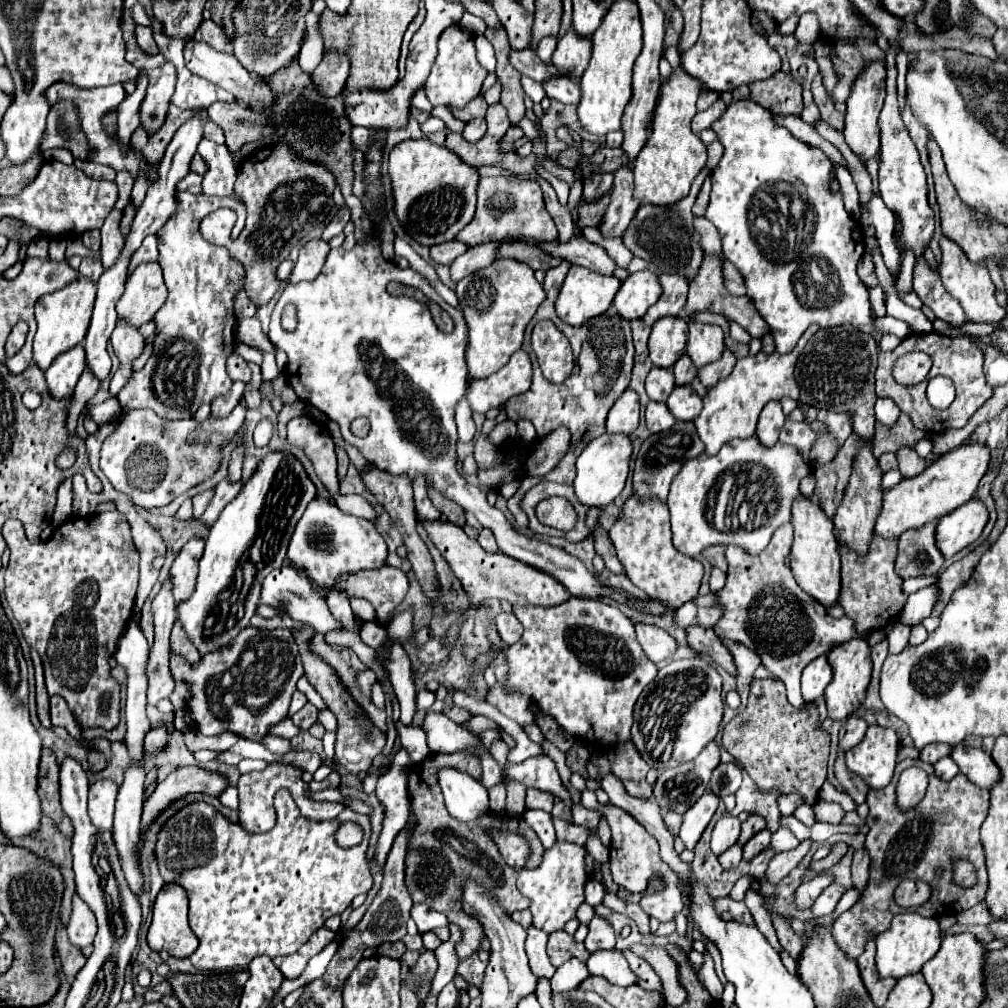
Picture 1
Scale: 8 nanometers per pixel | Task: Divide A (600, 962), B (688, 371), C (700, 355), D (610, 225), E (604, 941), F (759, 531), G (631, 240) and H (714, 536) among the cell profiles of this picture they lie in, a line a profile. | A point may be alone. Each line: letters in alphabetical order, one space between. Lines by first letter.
A
B
C
D
E
F H
G

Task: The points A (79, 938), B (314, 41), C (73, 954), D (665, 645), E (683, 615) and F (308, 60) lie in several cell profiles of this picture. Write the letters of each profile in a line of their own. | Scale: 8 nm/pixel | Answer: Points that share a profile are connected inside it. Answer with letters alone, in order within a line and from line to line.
A
B F
C
D
E

